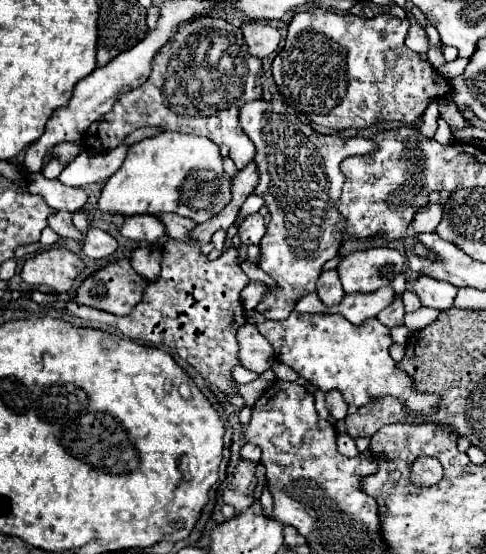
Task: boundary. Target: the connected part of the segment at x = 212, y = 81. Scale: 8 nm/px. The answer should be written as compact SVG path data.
M203 16L189 20L177 28L173 38L153 58L147 82L133 92L125 92L107 118L97 122L97 140L103 150L111 150L137 128L161 126L171 132L201 134L215 144L225 144L235 166L239 170L245 168L255 156L255 146L239 126L237 114L245 102L261 98L261 60L247 54L241 28L221 18Z

